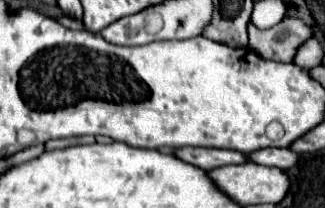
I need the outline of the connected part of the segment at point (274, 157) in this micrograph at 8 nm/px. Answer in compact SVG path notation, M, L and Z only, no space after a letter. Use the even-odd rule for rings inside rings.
M258 149L248 153L248 161L264 167L278 167L278 169L288 169L296 165L298 153L292 153L290 149Z

